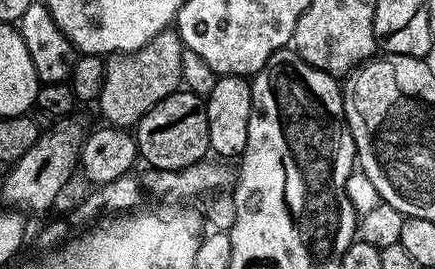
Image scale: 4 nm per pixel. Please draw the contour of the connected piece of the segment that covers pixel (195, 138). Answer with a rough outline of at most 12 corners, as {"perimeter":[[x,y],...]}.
{"perimeter":[[179,88],[138,121],[147,167],[182,170],[211,153],[203,99]]}

